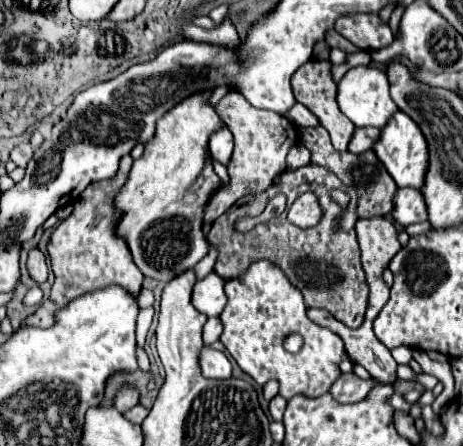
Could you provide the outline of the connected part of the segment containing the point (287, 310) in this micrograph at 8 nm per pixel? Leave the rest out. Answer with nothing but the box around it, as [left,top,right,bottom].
[219,261,345,399]

